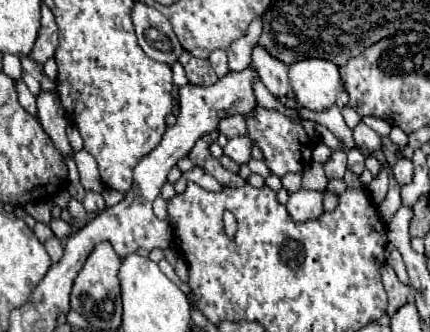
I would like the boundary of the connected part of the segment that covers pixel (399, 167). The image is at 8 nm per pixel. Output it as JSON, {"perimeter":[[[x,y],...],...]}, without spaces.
{"perimeter":[[[402,158],[402,160],[398,160],[398,162],[394,164],[392,172],[394,172],[394,178],[396,178],[398,186],[406,186],[406,184],[410,184],[410,182],[412,182],[414,166],[412,166],[412,162],[410,162],[410,160],[404,160],[404,158]]]}

